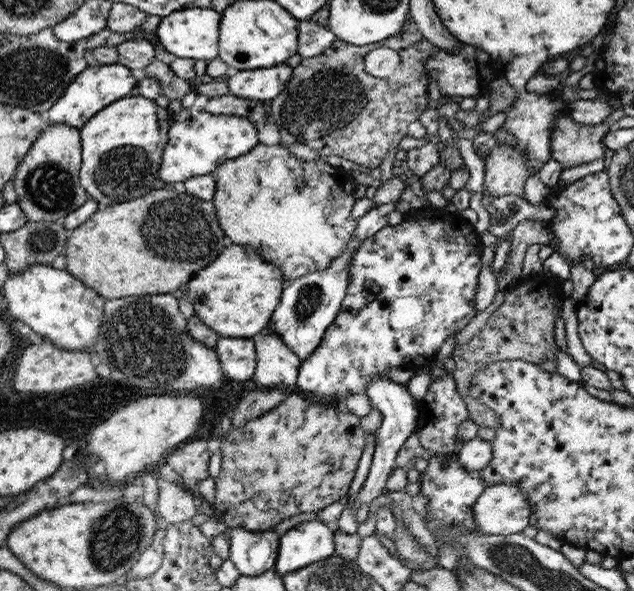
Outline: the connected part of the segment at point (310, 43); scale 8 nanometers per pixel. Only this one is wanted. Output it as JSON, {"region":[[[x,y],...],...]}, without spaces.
{"region":[[[312,20],[298,22],[297,53],[303,58],[316,57],[332,45],[336,39],[328,25],[318,24]]]}

